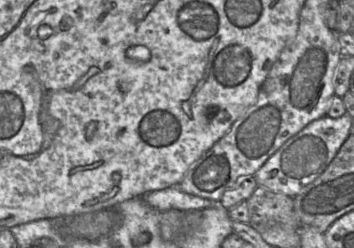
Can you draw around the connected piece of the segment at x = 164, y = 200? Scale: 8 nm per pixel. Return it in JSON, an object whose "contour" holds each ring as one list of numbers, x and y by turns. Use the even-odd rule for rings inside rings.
{"contour":[[170,187,163,190,152,191,145,194,142,198,149,206,160,212,168,210,203,210,219,204,206,198,187,194,179,187]]}

